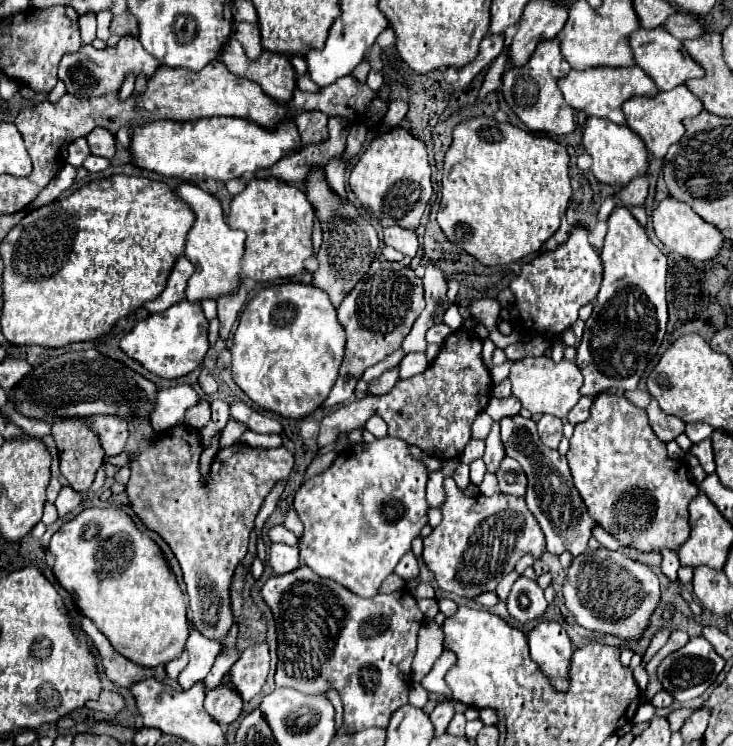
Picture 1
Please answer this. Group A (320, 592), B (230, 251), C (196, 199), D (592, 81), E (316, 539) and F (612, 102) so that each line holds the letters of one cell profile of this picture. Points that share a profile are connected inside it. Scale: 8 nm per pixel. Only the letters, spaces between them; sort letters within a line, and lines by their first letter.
A
B C
D F
E

